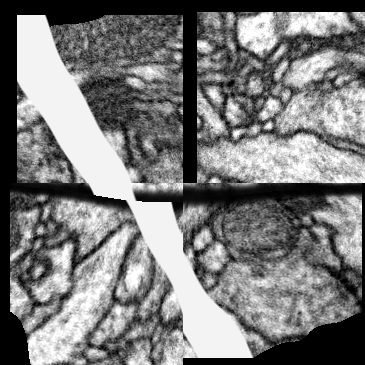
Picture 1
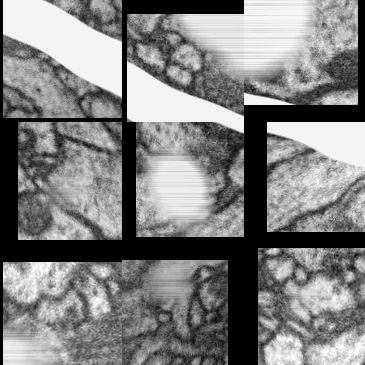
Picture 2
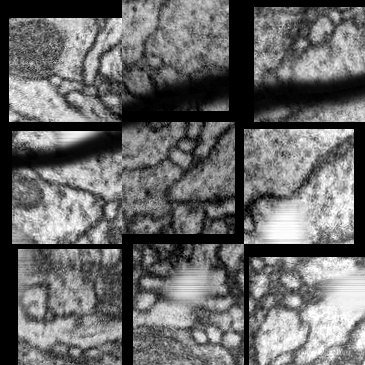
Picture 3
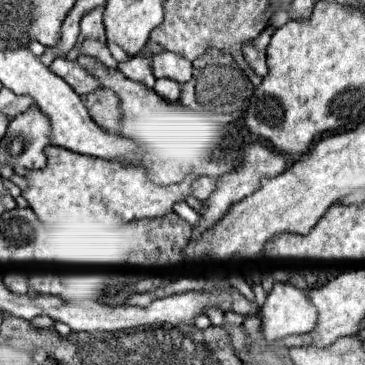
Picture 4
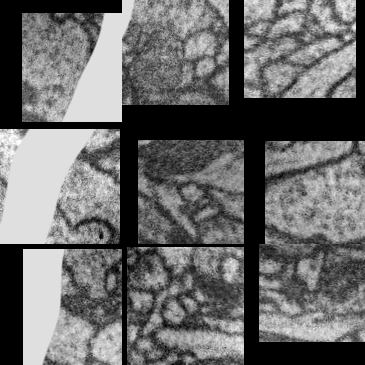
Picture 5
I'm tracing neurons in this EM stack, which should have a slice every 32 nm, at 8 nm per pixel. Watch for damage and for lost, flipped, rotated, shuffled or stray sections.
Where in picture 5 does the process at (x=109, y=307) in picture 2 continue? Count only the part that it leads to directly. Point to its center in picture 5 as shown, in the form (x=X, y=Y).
(x=309, y=271)

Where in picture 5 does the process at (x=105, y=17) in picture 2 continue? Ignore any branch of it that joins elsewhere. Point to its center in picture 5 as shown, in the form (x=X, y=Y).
(x=295, y=0)

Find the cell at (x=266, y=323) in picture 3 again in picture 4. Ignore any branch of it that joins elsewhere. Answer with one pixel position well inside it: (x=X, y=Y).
(x=289, y=310)

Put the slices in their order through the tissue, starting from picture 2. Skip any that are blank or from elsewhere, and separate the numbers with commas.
2, 1, 3, 4, 5

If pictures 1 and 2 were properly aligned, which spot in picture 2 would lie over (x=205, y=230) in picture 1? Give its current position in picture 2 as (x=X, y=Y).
(x=184, y=82)

